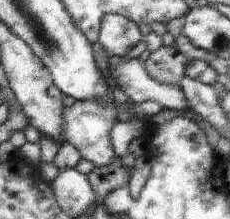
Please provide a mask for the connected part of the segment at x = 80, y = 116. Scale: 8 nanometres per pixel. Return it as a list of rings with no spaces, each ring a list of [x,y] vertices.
[[[76,101],[71,106],[66,106],[63,110],[63,136],[65,141],[71,143],[79,150],[80,158],[89,160],[95,166],[109,166],[118,154],[114,152],[110,138],[110,130],[117,121],[117,112],[119,108],[115,106],[115,101],[101,102],[83,102]]]

